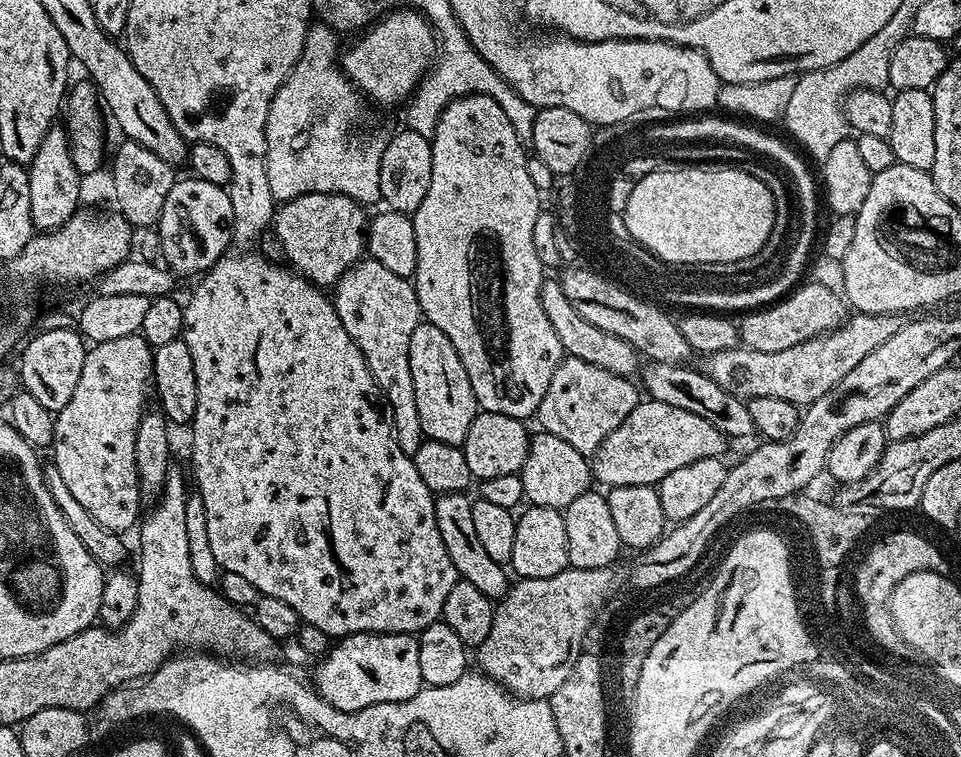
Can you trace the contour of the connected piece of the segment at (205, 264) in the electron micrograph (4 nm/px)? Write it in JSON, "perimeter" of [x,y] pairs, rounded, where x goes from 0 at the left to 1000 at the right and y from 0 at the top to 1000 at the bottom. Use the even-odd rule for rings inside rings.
{"perimeter":[[[203,235],[195,236],[184,236],[177,256],[173,256],[164,292],[166,333],[171,337],[170,347],[184,366],[204,367],[222,354],[242,326],[243,277],[239,272],[236,247],[223,246],[223,240],[210,240]]]}

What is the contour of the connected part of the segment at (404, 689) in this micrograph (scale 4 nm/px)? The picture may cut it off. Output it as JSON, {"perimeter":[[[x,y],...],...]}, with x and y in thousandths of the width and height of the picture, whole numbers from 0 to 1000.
{"perimeter":[[[374,835],[342,855],[329,882],[329,915],[343,933],[371,941],[381,933],[422,927],[442,908],[435,876],[436,844],[424,835]]]}

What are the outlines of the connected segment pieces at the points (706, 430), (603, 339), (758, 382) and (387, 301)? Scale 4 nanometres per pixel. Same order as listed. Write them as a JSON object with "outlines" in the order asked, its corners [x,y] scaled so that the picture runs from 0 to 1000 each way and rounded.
{"outlines":[[[[677,526],[667,527],[660,542],[622,589],[622,594],[615,604],[616,627],[621,641],[630,646],[643,642],[680,642],[686,641],[693,626],[706,621],[710,616],[718,616],[718,610],[726,610],[726,605],[740,602],[752,604],[755,577],[739,557],[718,547],[715,542],[693,535]]],[[[567,369],[562,379],[564,410],[568,410],[568,420],[576,431],[576,441],[581,441],[581,452],[585,452],[588,466],[597,473],[606,473],[606,478],[614,478],[614,483],[626,483],[626,489],[635,489],[635,494],[643,494],[655,499],[663,495],[668,481],[668,472],[662,458],[641,441],[631,441],[631,436],[622,436],[618,425],[610,425],[606,415],[601,415],[599,402],[589,394],[582,369]]],[[[891,412],[883,416],[878,427],[864,439],[857,439],[854,444],[843,446],[839,452],[830,452],[830,457],[822,457],[819,462],[780,462],[773,457],[767,457],[760,462],[747,462],[736,472],[737,476],[730,482],[739,501],[742,501],[747,510],[755,515],[758,520],[767,523],[768,527],[775,531],[785,526],[812,526],[817,527],[829,536],[840,536],[846,534],[860,515],[872,510],[901,468],[906,468],[908,462],[914,462],[922,446],[927,446],[934,437],[939,427],[935,416],[919,417],[918,415],[901,415],[900,412]]],[[[376,341],[370,350],[360,357],[360,362],[356,362],[354,371],[348,376],[348,400],[352,420],[356,420],[356,431],[360,431],[360,441],[364,441],[364,446],[373,457],[373,462],[377,462],[377,468],[381,473],[381,483],[385,489],[385,494],[389,499],[389,505],[395,511],[395,522],[400,524],[403,538],[406,540],[408,551],[408,567],[412,575],[414,589],[418,589],[418,594],[424,602],[429,602],[435,594],[435,589],[440,587],[443,577],[439,568],[439,557],[435,554],[435,536],[431,531],[431,499],[427,499],[427,441],[431,441],[431,436],[439,427],[439,413],[437,411],[437,400],[433,392],[432,374],[424,365],[415,365],[406,357],[402,357],[402,351],[398,351],[398,346],[386,341]]]]}

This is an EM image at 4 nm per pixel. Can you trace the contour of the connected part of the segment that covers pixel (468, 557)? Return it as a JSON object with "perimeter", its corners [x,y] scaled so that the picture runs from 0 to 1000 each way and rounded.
{"perimeter":[[[482,650],[457,651],[454,655],[452,684],[456,690],[456,705],[460,705],[460,717],[464,721],[464,732],[468,732],[468,742],[472,742],[476,762],[489,769],[489,774],[502,779],[502,785],[506,785],[509,793],[516,795],[530,779],[530,757],[527,754],[525,746],[514,742],[514,737],[510,737],[510,732],[506,732],[506,727],[502,727],[502,715],[497,712],[497,704],[493,696],[491,663],[492,657]]]}

